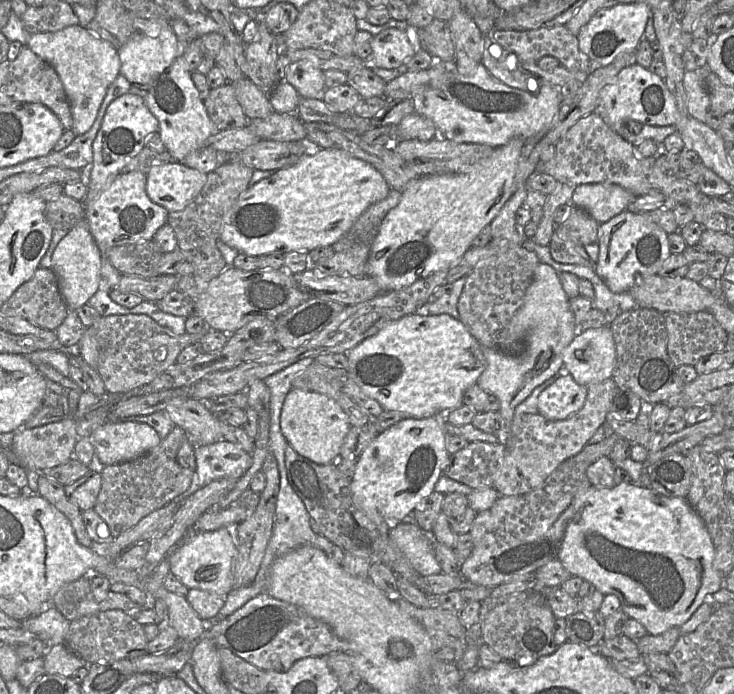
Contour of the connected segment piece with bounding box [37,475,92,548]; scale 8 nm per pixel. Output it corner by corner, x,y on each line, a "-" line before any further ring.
40,475
38,479
38,495
60,510
71,522
78,542
90,548
92,539
88,536
82,520
82,511
66,496
64,485
55,479

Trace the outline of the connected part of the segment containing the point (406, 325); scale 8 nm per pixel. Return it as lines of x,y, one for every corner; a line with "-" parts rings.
448,314
403,316
382,327
347,353
348,369
355,383
386,411
400,411
410,418
425,419
445,414
463,405
463,394
486,368
480,343
469,333
461,320

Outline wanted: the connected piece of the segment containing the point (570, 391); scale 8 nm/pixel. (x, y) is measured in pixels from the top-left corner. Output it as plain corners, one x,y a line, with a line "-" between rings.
570,374
561,375
540,393
537,402
538,413
550,421
565,420
583,407
586,396
586,386
578,384

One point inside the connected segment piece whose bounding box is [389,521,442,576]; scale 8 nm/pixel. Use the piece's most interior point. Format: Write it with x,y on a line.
416,545

